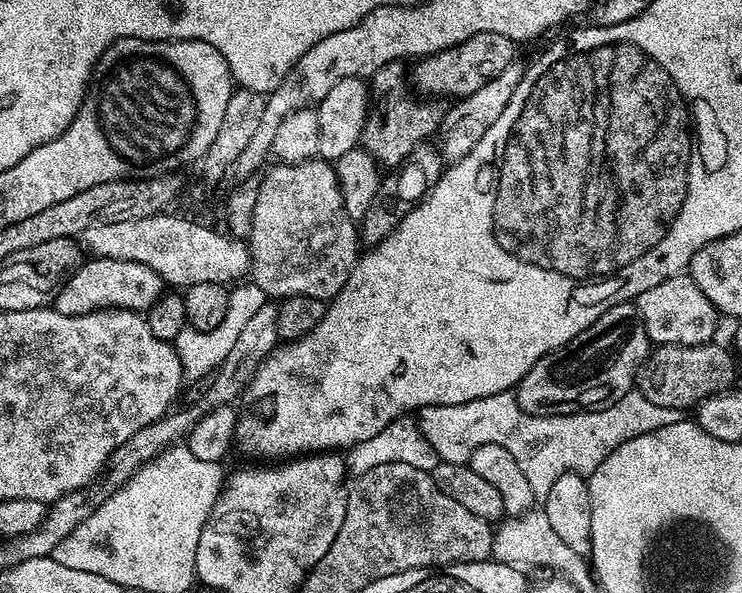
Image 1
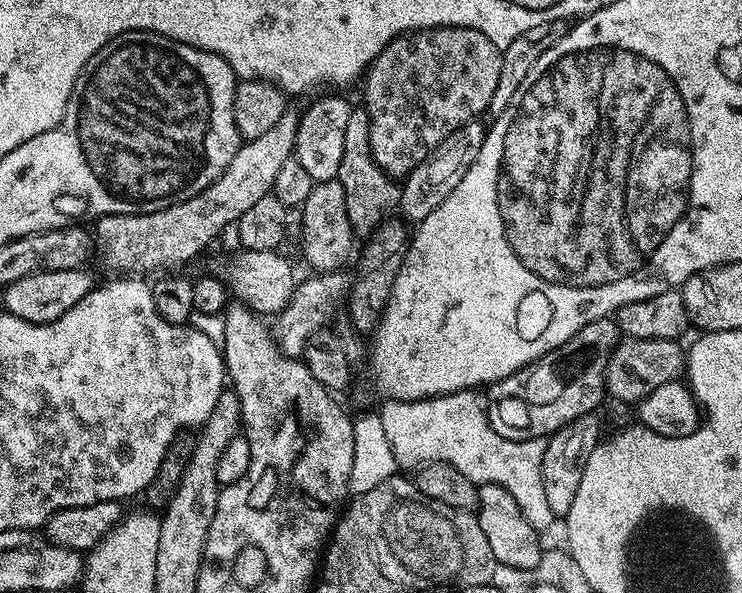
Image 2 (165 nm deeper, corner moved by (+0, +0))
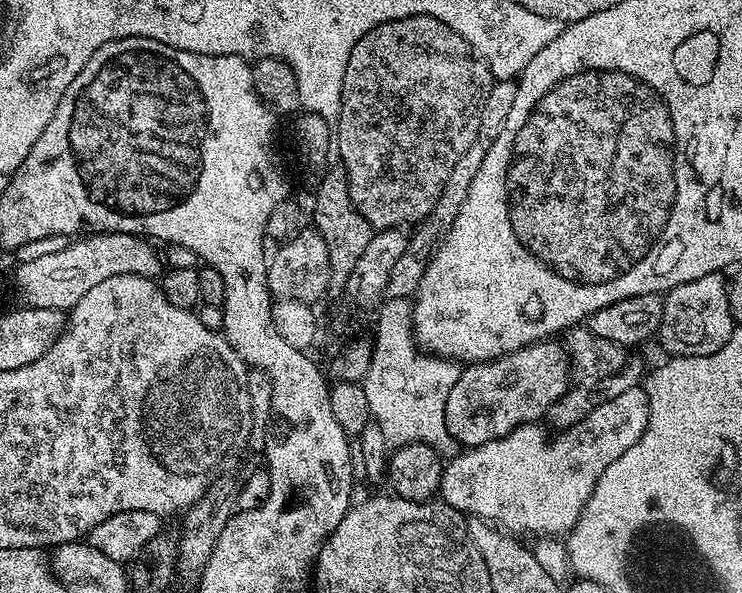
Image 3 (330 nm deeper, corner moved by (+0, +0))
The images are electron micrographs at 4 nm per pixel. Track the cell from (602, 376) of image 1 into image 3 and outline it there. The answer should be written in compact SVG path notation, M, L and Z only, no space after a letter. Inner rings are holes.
M542 340L510 354L467 365L446 400L446 426L457 445L477 448L510 434L518 426L543 421L550 406L570 387L570 357L563 343Z

